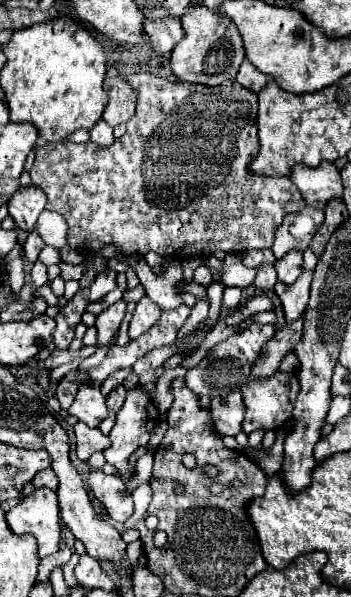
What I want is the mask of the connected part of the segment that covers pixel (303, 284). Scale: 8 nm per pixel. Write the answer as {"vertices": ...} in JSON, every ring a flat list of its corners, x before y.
{"vertices":[[303,270,303,274,297,278,295,284,285,286,281,282,275,284,275,294,279,296,281,304,283,304,283,312,285,312,285,320,287,324,295,322,299,316,303,316,305,306,309,302,309,286,311,286,311,272]]}

